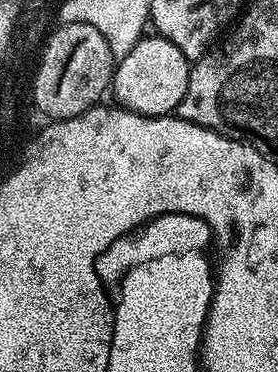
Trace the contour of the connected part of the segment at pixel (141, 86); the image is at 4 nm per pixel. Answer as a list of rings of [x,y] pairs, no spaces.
[[[152,33],[138,40],[134,45],[134,49],[130,49],[130,53],[126,53],[124,58],[115,64],[110,91],[111,94],[116,94],[115,102],[123,107],[125,111],[138,113],[142,117],[152,115],[168,117],[175,112],[177,105],[186,93],[189,70],[190,60],[184,56],[182,49],[178,49],[178,45],[162,38],[161,35]]]

